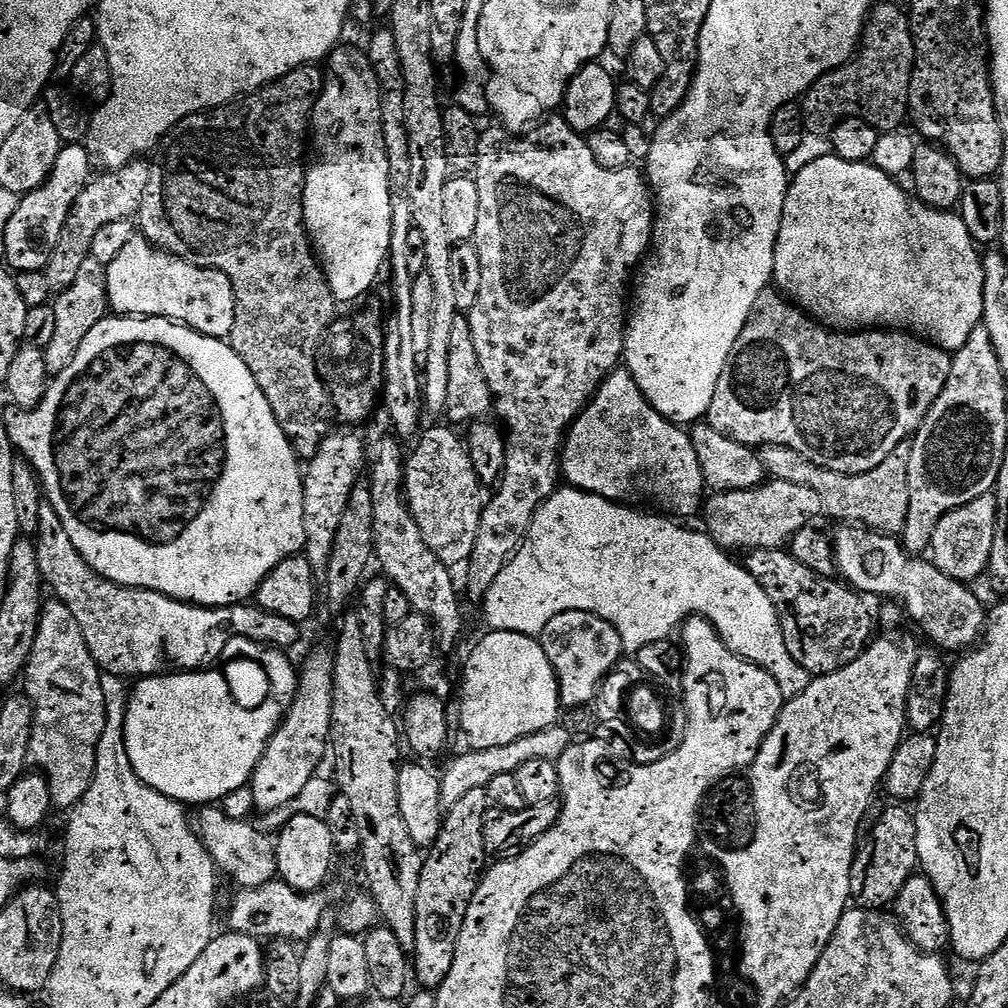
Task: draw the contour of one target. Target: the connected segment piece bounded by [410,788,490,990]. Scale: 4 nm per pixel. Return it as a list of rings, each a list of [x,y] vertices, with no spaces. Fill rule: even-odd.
[[[485,789],[470,790],[448,809],[436,843],[424,856],[422,882],[418,882],[414,946],[410,950],[410,968],[414,980],[424,990],[435,990],[446,982],[454,966],[454,954],[470,902],[485,871],[484,814],[490,805]]]

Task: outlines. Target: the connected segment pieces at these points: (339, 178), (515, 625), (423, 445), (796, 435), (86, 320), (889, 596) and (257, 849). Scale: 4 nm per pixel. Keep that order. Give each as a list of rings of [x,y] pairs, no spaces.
[[[333,48],[332,55],[327,57],[326,75],[324,77],[324,89],[320,92],[320,99],[316,102],[314,113],[314,144],[320,147],[320,157],[316,165],[309,167],[304,181],[304,225],[308,227],[308,239],[312,241],[313,249],[323,267],[324,277],[328,280],[330,290],[338,302],[344,300],[356,300],[364,296],[372,288],[372,283],[380,276],[380,267],[385,267],[389,259],[391,238],[391,198],[390,198],[390,162],[387,158],[387,146],[383,134],[383,110],[381,108],[381,84],[376,76],[376,66],[368,60],[367,51],[356,48]]]
[[[564,486],[557,490],[537,510],[535,518],[532,519],[532,525],[528,527],[528,534],[525,536],[523,544],[504,567],[502,574],[498,574],[498,578],[494,578],[494,586],[490,586],[490,590],[483,593],[482,605],[484,604],[484,620],[489,624],[487,627],[493,632],[513,632],[514,634],[526,634],[539,638],[546,630],[546,622],[550,622],[550,618],[558,618],[558,614],[566,614],[566,610],[582,610],[610,622],[610,626],[614,626],[614,630],[618,630],[618,638],[622,638],[625,653],[634,654],[638,650],[642,650],[642,646],[650,646],[650,642],[669,639],[673,635],[672,631],[675,628],[677,631],[688,617],[702,616],[714,625],[718,635],[724,639],[725,646],[735,656],[740,656],[744,660],[756,664],[762,670],[766,670],[766,674],[770,674],[770,678],[774,678],[774,682],[778,682],[778,690],[782,690],[784,697],[791,698],[802,694],[802,690],[806,690],[806,686],[810,683],[808,671],[802,666],[798,666],[798,662],[794,662],[794,658],[790,658],[790,650],[786,650],[786,638],[782,638],[782,626],[778,614],[774,610],[774,602],[770,602],[770,598],[766,598],[766,590],[762,590],[762,586],[758,586],[758,582],[743,563],[736,561],[735,564],[734,561],[728,560],[729,553],[720,548],[712,540],[712,537],[703,531],[700,531],[701,533],[691,532],[688,528],[679,528],[676,525],[679,523],[675,519],[665,518],[660,514],[647,516],[646,513],[635,512],[632,508],[635,507],[624,502],[607,500],[601,496],[583,492],[581,488]]]
[[[451,427],[448,428],[432,428],[415,441],[416,449],[410,452],[406,460],[406,495],[414,522],[418,522],[422,538],[426,538],[426,546],[434,550],[442,563],[464,566],[476,545],[482,508],[472,500],[460,500],[456,493],[474,495],[478,481],[474,474],[474,462],[470,462],[467,443],[461,437],[459,440],[451,432]]]
[[[766,290],[758,298],[756,309],[750,314],[750,318],[734,346],[728,365],[724,368],[722,378],[714,390],[714,398],[710,402],[706,422],[718,434],[731,440],[737,440],[740,444],[747,444],[753,450],[759,450],[766,444],[790,446],[792,450],[798,450],[805,456],[812,457],[817,464],[834,470],[838,474],[850,474],[851,476],[866,474],[870,470],[874,470],[874,466],[882,466],[882,462],[886,462],[886,458],[890,458],[890,454],[894,454],[894,450],[899,444],[915,437],[916,431],[924,423],[926,414],[934,406],[938,394],[942,394],[942,390],[950,378],[951,365],[952,356],[949,353],[945,352],[943,348],[929,344],[926,340],[921,340],[919,336],[899,330],[857,330],[854,332],[829,330],[823,324],[813,320],[809,313],[793,304],[779,291]]]
[[[90,258],[82,262],[82,270],[78,270],[78,278],[74,278],[72,285],[55,297],[51,305],[54,310],[54,338],[49,345],[42,348],[49,374],[64,373],[74,354],[78,354],[82,338],[86,338],[86,334],[90,334],[90,330],[94,330],[94,326],[98,326],[98,322],[102,322],[104,317],[109,315],[107,277],[107,267]]]
[[[840,526],[837,527],[840,528],[836,532],[834,532],[834,547],[836,550],[836,566],[839,570],[839,573],[843,576],[843,579],[847,581],[849,585],[855,591],[863,594],[865,597],[871,598],[871,596],[885,596],[883,599],[888,602],[895,602],[899,605],[901,605],[907,613],[909,617],[912,616],[914,619],[917,620],[918,623],[920,623],[920,628],[922,631],[925,632],[926,635],[929,636],[930,639],[933,640],[935,647],[940,650],[944,650],[944,647],[947,646],[948,640],[972,640],[971,642],[976,642],[981,639],[984,635],[984,630],[986,627],[986,608],[984,612],[984,604],[982,601],[979,600],[978,597],[975,596],[974,593],[971,592],[969,585],[965,583],[963,580],[955,580],[954,578],[950,578],[946,574],[942,574],[942,570],[938,570],[936,568],[936,565],[929,562],[927,559],[921,558],[919,555],[913,554],[908,551],[907,548],[904,547],[903,543],[895,535],[886,533],[886,532],[874,532],[871,528],[866,528],[863,526]]]
[[[204,806],[199,809],[200,817],[195,817],[201,842],[212,855],[217,869],[224,872],[237,885],[237,889],[266,886],[277,879],[276,841],[269,833],[260,832],[255,823],[247,824],[244,820],[231,820],[220,806]]]

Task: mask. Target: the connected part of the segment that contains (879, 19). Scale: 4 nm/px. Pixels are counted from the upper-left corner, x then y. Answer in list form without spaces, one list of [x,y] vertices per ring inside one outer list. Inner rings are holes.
[[[877,3],[873,7],[870,21],[866,26],[867,36],[859,49],[858,55],[842,68],[836,68],[823,76],[803,97],[802,115],[807,131],[814,136],[825,135],[826,129],[832,130],[844,120],[860,118],[862,122],[870,122],[879,132],[894,132],[905,127],[909,119],[908,103],[912,82],[918,72],[916,40],[912,36],[912,25],[909,17],[904,16],[892,4]]]

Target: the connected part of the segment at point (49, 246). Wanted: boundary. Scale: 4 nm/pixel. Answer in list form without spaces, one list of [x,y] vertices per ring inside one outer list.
[[[65,143],[47,182],[38,186],[38,190],[20,197],[18,210],[14,210],[10,226],[6,226],[6,242],[2,246],[2,252],[8,259],[7,267],[13,273],[43,272],[50,262],[50,254],[54,254],[54,246],[58,246],[58,238],[62,238],[68,212],[93,175],[92,164],[94,165],[93,157],[83,143]]]

